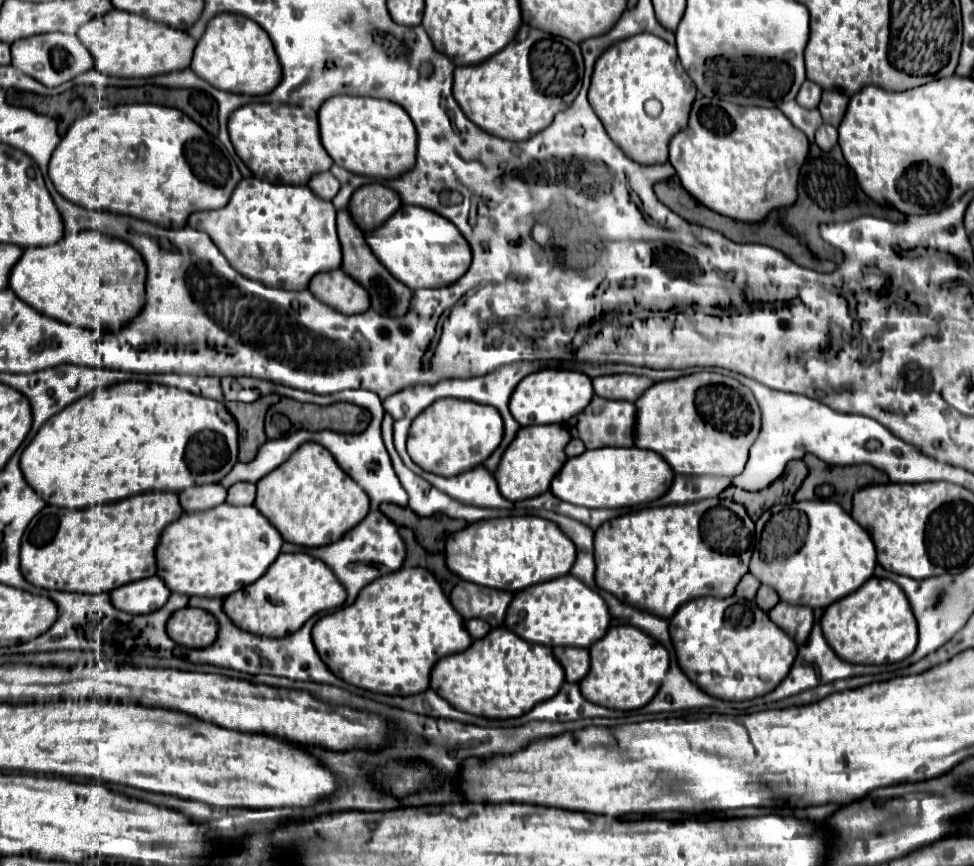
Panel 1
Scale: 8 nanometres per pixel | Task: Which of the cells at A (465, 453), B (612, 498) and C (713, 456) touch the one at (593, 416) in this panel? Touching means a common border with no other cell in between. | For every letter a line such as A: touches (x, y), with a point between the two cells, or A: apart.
A: apart
B: touches (610, 446)
C: touches (634, 424)

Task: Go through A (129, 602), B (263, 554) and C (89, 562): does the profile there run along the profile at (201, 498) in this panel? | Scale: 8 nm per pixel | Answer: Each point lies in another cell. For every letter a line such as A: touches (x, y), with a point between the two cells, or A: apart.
A: apart
B: touches (205, 509)
C: touches (179, 502)

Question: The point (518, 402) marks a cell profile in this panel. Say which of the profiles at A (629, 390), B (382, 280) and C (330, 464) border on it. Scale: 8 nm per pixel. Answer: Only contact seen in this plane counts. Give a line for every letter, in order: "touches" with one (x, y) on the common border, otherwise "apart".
A: touches (592, 387)
B: apart
C: apart

